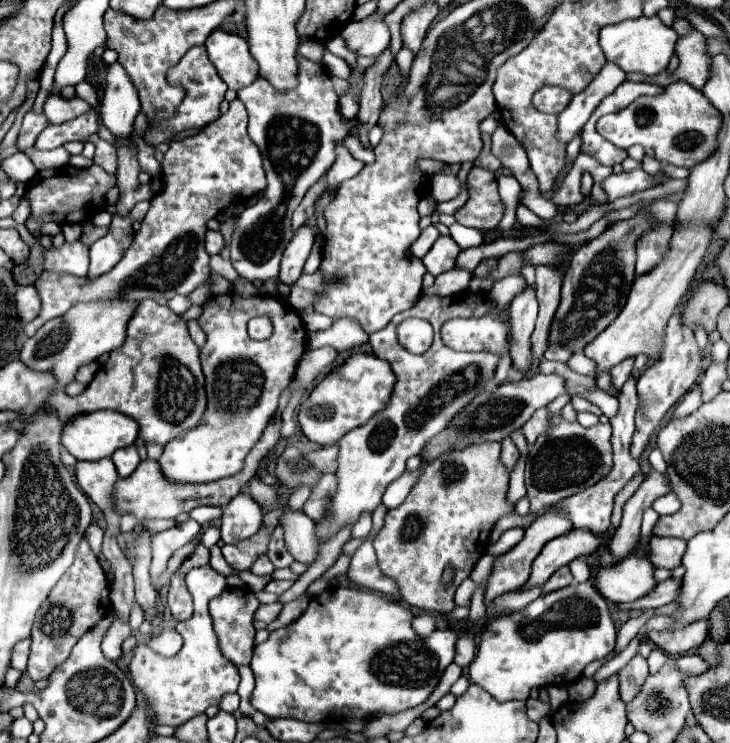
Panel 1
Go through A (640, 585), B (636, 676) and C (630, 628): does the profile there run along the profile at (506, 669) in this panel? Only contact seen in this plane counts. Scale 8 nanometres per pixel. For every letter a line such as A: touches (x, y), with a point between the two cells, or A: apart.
A: touches (598, 591)
B: apart
C: touches (616, 637)

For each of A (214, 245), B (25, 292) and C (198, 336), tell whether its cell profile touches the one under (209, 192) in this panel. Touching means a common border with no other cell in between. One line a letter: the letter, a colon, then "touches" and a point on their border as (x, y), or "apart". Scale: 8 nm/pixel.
A: touches (204, 243)
B: touches (41, 304)
C: apart

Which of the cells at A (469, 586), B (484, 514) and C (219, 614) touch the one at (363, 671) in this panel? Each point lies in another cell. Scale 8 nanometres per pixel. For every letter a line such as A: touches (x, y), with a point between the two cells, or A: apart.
A: touches (472, 595)
B: touches (406, 605)
C: touches (252, 655)

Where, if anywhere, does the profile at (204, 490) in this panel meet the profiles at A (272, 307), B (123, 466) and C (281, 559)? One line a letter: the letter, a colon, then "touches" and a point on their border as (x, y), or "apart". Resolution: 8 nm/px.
A: touches (224, 477)
B: touches (131, 472)
C: apart

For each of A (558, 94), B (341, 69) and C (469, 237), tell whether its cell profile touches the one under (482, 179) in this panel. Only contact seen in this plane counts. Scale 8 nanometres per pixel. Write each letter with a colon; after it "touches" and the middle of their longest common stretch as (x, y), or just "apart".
A: apart
B: apart
C: touches (470, 227)

